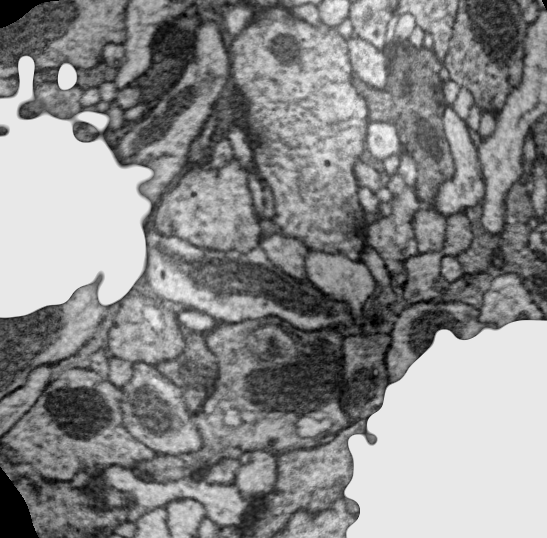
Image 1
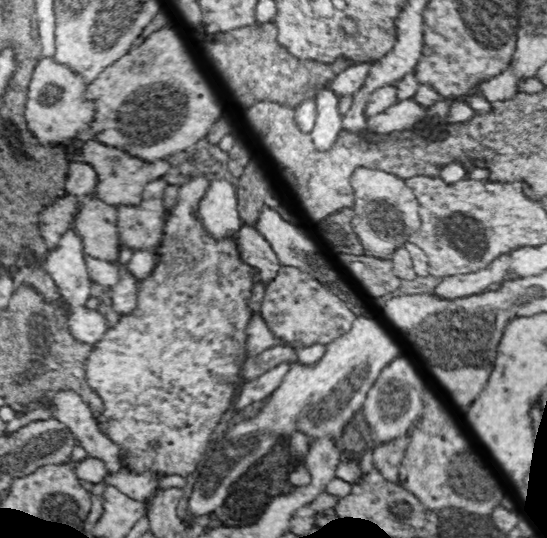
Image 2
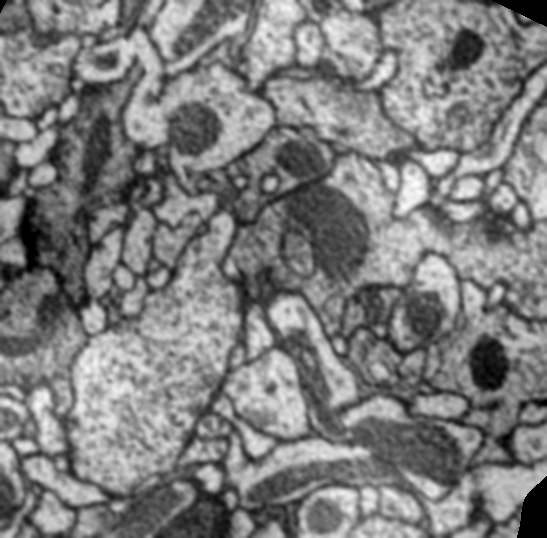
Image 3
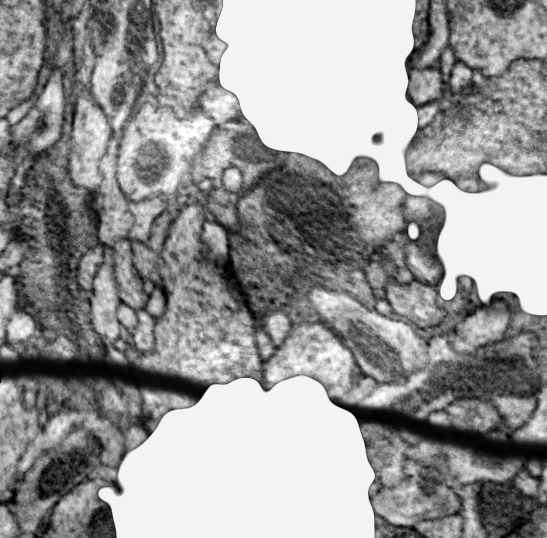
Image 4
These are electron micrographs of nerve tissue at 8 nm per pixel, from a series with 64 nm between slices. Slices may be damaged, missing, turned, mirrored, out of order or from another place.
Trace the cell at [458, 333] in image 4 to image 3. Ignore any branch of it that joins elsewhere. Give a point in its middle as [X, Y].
[444, 405]

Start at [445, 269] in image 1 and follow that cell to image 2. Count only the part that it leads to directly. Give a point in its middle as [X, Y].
[81, 177]

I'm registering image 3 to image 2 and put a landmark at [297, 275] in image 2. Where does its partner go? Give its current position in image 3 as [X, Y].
[283, 361]

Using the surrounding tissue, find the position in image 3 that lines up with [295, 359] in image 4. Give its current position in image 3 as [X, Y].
[255, 383]

